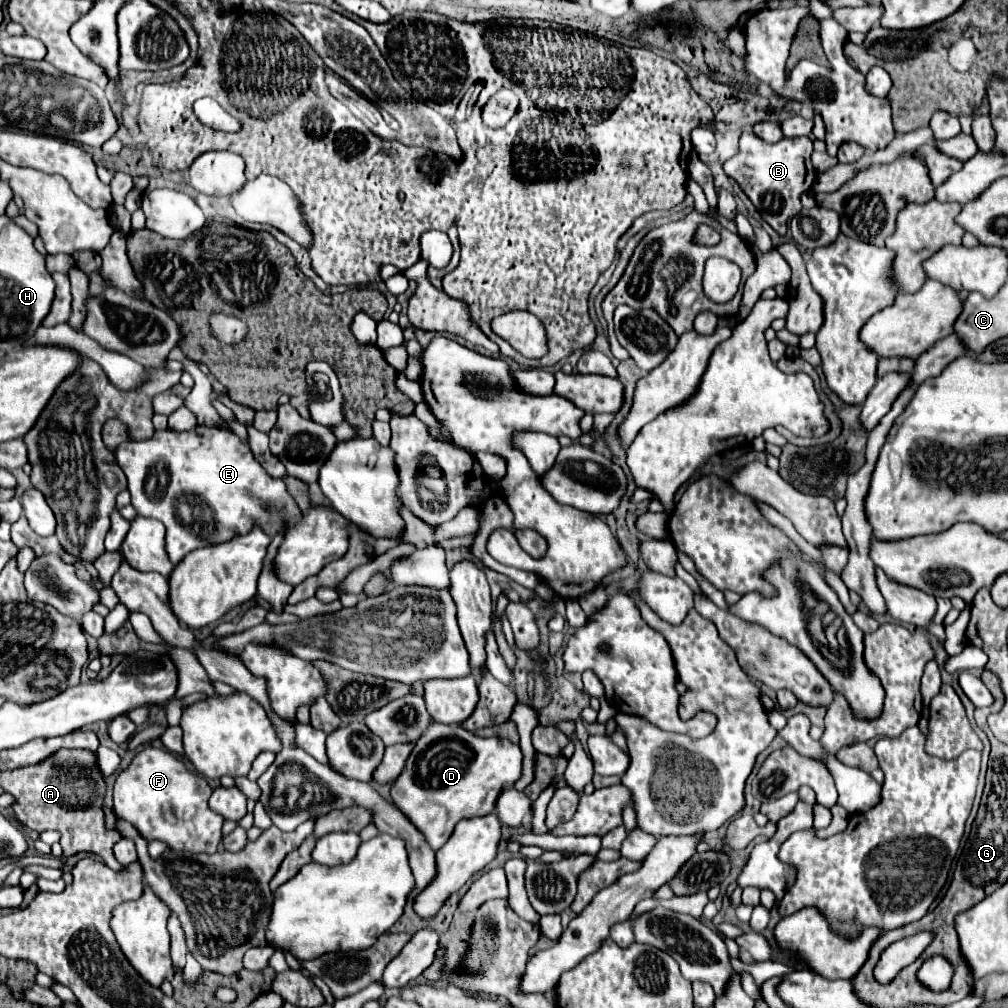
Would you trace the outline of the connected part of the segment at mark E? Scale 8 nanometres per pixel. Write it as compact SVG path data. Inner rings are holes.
M205 426L191 432L157 430L149 440L121 442L115 450L115 458L127 476L133 508L141 516L153 516L165 524L165 550L173 564L179 564L191 550L249 534L253 524L265 526L265 532L273 536L281 528L281 520L297 520L303 516L297 514L293 502L285 498L281 480L271 478L253 458L249 444L243 444L237 434L227 430L209 430Z

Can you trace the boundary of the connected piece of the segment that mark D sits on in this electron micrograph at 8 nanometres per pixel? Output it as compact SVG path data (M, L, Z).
M431 724L425 734L417 740L403 772L399 774L391 796L395 800L395 806L401 808L401 812L425 834L427 842L433 846L433 850L439 850L451 836L455 824L463 818L473 816L485 816L495 810L495 802L499 794L505 788L515 786L515 782L521 778L523 772L523 752L519 744L513 744L507 738L491 736L481 738L459 724Z

